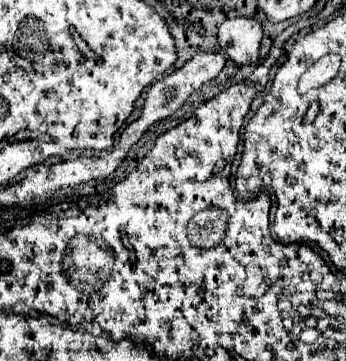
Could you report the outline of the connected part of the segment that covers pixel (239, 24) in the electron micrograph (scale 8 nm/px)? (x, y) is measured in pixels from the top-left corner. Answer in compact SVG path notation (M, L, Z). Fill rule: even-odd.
M233 17L219 27L219 45L237 65L257 63L263 41L263 25L255 17Z

